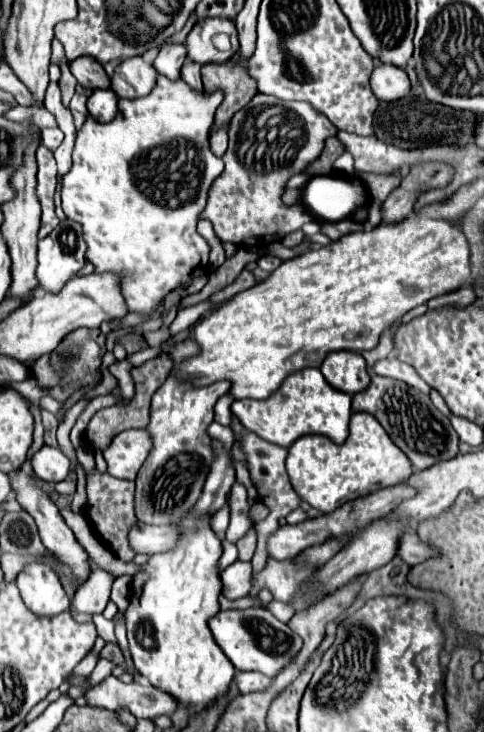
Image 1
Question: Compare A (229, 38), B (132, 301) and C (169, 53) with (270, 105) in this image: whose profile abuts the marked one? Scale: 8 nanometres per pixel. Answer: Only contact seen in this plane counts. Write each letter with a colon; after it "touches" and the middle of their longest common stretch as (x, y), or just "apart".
A: apart
B: touches (211, 185)
C: apart

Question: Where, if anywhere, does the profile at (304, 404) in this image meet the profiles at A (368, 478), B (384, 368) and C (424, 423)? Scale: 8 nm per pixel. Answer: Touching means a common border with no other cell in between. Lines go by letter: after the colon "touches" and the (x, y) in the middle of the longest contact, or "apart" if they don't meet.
A: touches (325, 436)
B: apart
C: touches (350, 404)

